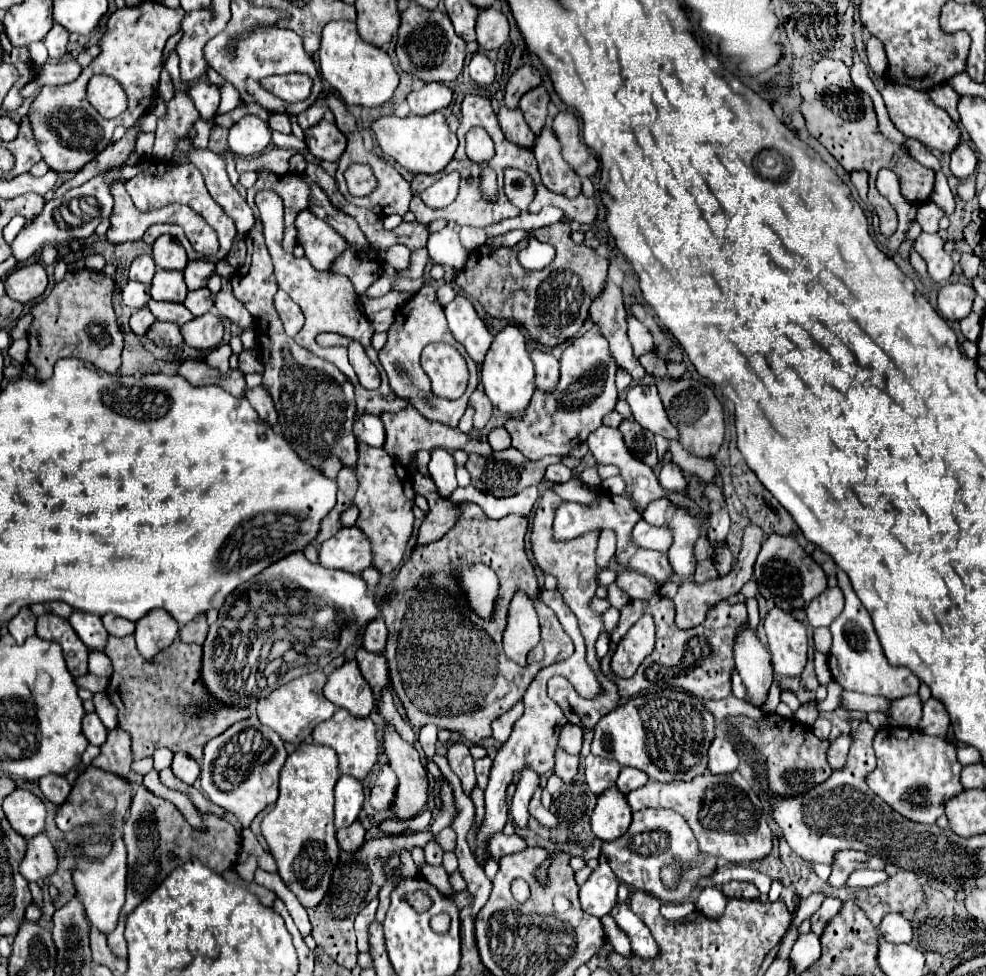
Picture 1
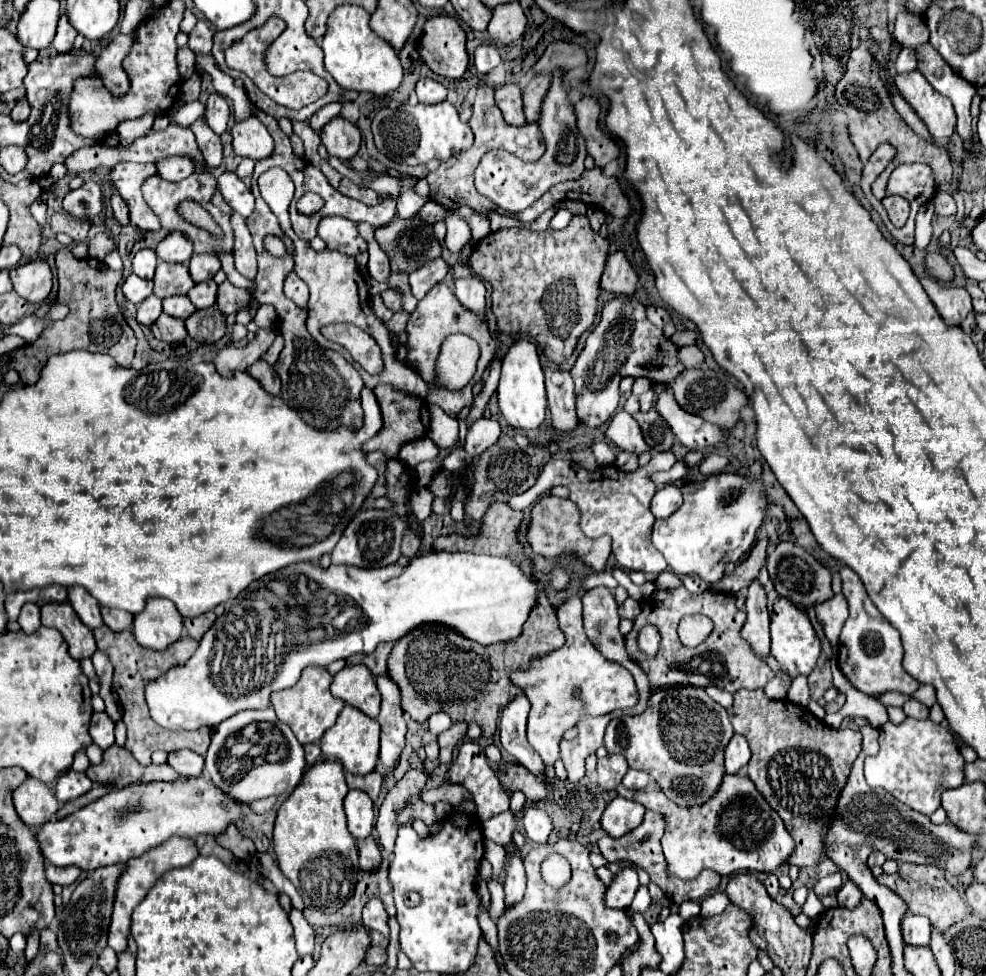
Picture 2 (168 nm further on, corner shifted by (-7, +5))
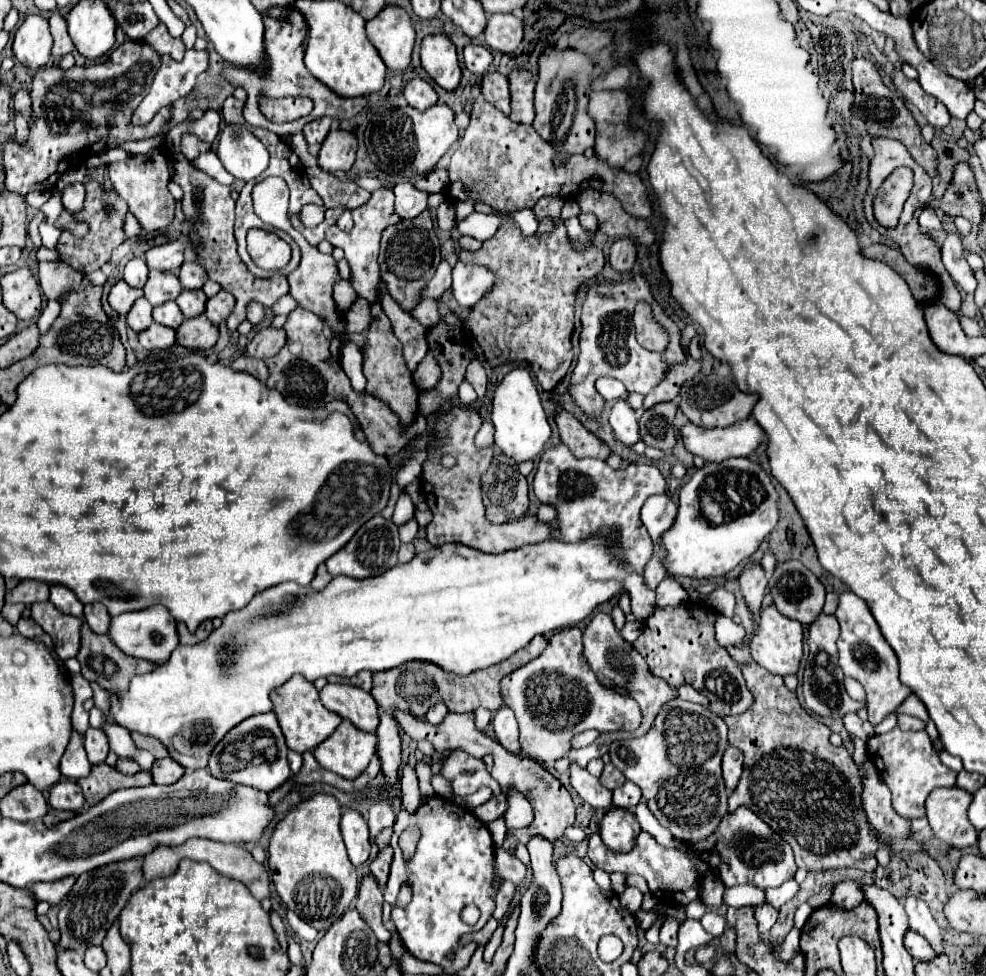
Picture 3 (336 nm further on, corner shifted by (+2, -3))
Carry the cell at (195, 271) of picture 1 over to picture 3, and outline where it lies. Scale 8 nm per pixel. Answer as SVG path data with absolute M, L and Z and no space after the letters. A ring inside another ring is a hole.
M197 261L183 263L179 279L181 279L181 285L185 289L201 289L203 283L207 281L207 273L205 273L205 269Z

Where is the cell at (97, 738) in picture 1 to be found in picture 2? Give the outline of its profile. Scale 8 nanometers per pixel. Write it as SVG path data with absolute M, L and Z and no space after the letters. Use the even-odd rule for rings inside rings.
M94 713L90 721L90 735L100 749L108 749L114 743L114 721L106 713Z

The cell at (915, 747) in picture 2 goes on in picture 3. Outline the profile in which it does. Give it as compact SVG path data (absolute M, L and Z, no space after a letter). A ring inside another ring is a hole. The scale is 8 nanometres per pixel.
M895 727L893 731L889 731L885 735L871 737L867 743L867 749L869 749L869 759L875 763L881 779L891 789L895 811L905 819L925 815L925 799L933 789L955 785L957 773L941 763L939 753L933 747L933 743L925 731L907 731L905 733L899 727Z

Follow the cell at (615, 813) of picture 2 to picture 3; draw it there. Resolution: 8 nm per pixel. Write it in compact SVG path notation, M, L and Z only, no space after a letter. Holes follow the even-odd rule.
M611 809L601 819L601 839L611 851L631 851L639 833L639 821L627 809Z

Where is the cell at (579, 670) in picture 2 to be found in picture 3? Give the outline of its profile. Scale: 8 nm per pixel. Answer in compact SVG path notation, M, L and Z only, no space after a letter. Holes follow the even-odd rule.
M579 627L563 629L555 633L549 641L549 647L527 665L519 667L511 675L503 677L501 681L501 695L509 709L515 711L519 729L521 729L521 751L529 751L529 757L539 761L541 765L551 765L557 759L565 757L571 749L571 739L587 729L597 731L635 731L641 723L641 711L635 699L623 697L615 691L605 689L591 667L587 665L587 659L583 657L583 631Z

